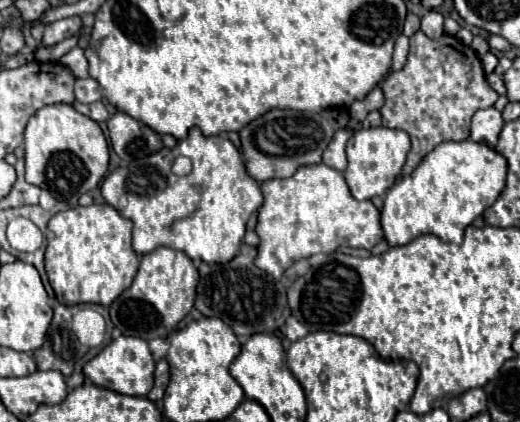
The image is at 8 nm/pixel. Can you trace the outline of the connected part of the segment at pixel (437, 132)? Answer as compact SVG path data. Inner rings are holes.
M417 32L415 36L411 36L411 48L409 48L409 56L407 56L405 66L397 72L391 72L381 82L381 88L385 92L385 106L381 108L383 126L405 130L411 136L411 150L407 154L407 162L403 166L403 176L411 174L411 170L415 170L415 166L437 144L441 144L445 140L467 140L471 116L481 108L493 106L497 100L497 92L487 84L483 66L473 50L469 50L455 36L441 36L437 40L431 40L423 32Z

